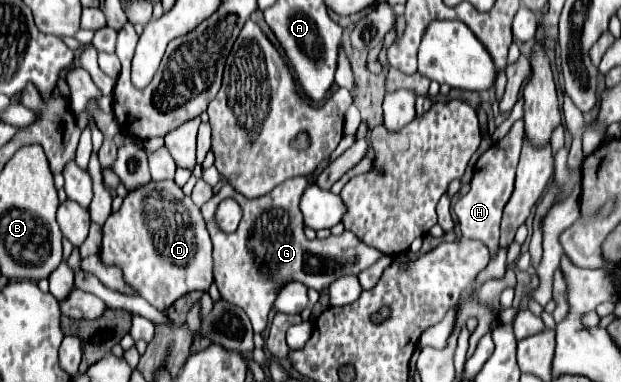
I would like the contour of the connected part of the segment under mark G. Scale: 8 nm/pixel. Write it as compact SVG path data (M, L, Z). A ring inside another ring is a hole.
M304 176L290 178L258 199L248 199L236 193L230 185L224 185L202 207L202 215L208 223L206 227L214 243L214 283L218 281L222 299L246 311L254 333L262 333L266 329L274 299L286 283L302 281L304 285L322 291L338 277L358 275L384 257L378 249L364 245L352 231L344 231L340 237L330 235L328 239L308 241L304 235L304 219L300 211L302 191L306 191ZM222 199L234 199L242 207L242 223L234 233L224 233L214 227L214 211Z

